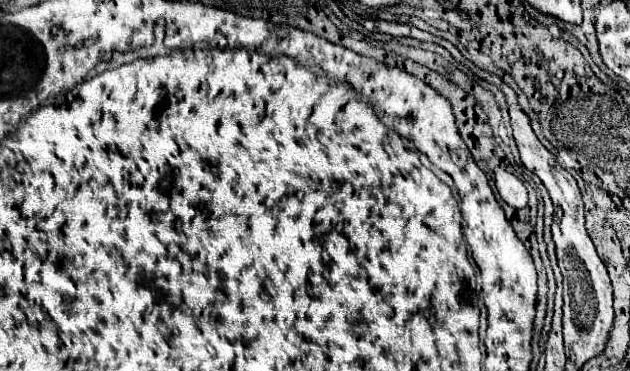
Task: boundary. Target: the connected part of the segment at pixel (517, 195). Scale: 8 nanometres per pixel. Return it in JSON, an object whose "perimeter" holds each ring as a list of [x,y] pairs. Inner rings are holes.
{"perimeter":[[[498,167],[498,169],[494,171],[494,179],[496,179],[496,187],[498,187],[500,197],[502,197],[510,207],[514,207],[514,209],[526,207],[526,203],[528,203],[526,187],[524,187],[524,183],[522,183],[518,177],[514,177],[514,175],[508,173],[506,169]]]}

